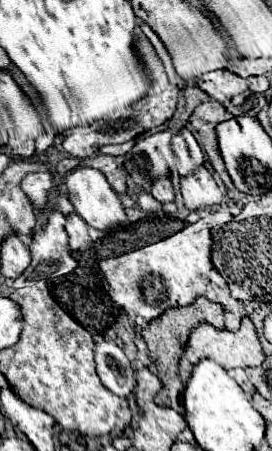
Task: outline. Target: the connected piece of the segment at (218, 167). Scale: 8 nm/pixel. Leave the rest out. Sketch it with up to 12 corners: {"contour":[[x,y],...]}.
{"contour":[[217,100],[193,110],[189,130],[223,184],[233,190],[215,126],[233,116]]}

